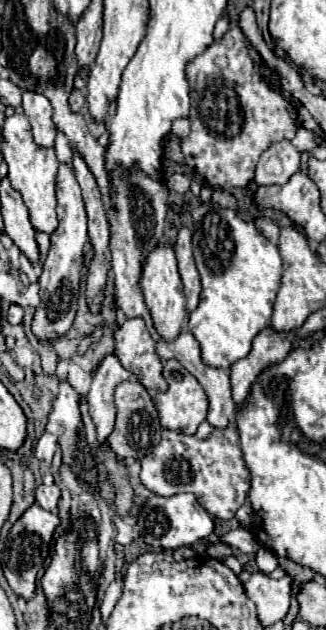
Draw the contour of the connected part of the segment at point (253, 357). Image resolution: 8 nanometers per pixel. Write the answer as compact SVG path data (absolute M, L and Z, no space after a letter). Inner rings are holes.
M271 328L261 330L261 334L253 340L251 352L231 366L231 386L233 386L233 400L237 410L243 410L247 398L251 394L251 386L257 376L287 358L295 332L289 334L275 334Z

